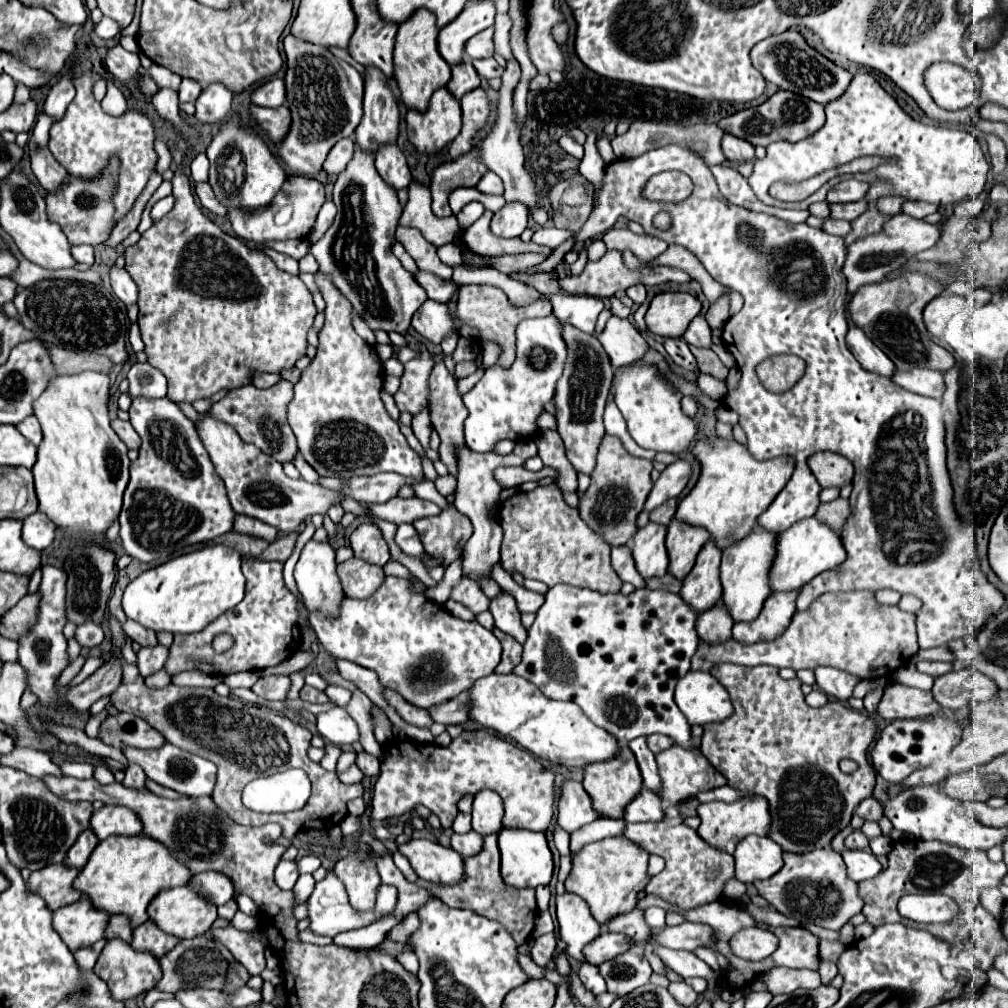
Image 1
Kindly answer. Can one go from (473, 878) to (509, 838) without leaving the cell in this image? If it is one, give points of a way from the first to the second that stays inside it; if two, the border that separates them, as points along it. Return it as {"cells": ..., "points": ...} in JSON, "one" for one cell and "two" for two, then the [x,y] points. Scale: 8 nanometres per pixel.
{"cells":"two","points":[[499,832],[498,844],[500,853],[501,877],[508,886],[519,889]]}

